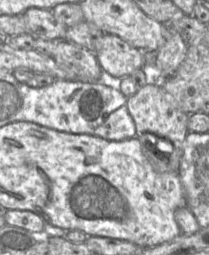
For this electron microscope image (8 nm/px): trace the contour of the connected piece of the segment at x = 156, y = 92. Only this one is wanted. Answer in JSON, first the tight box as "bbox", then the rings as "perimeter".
{"bbox":[125,80,189,171],"perimeter":[[[155,80],[148,82],[143,87],[141,87],[134,95],[128,97],[125,105],[127,106],[128,112],[135,123],[137,133],[136,137],[144,133],[153,133],[157,136],[165,137],[173,143],[174,150],[172,154],[170,155],[170,157],[165,158],[169,160],[174,170],[179,171],[180,162],[183,154],[183,144],[189,132],[187,128],[189,115],[178,109],[172,103],[172,101],[169,99],[169,97],[161,87],[159,81]]]}

